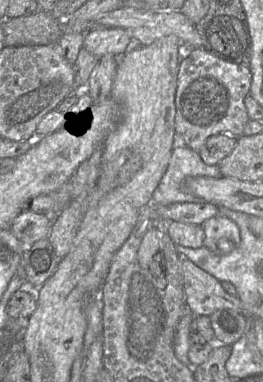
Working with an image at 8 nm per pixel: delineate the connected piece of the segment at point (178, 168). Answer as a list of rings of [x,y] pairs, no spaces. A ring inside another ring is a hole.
[[[174,147],[166,171],[153,192],[153,202],[161,205],[185,202],[206,203],[187,193],[183,188],[183,183],[187,178],[200,176],[223,177],[219,167],[205,164],[199,153],[187,147]]]

